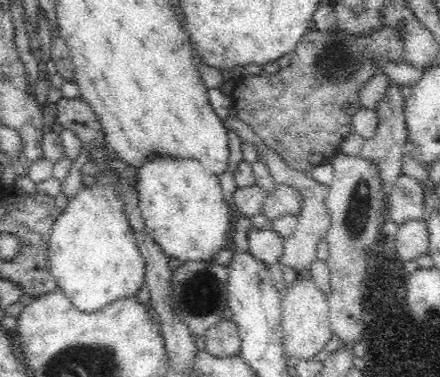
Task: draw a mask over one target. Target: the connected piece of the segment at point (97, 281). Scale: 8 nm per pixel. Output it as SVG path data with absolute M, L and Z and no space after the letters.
M95 182L93 188L83 188L72 201L67 204L67 210L57 218L50 234L49 270L58 290L63 292L75 309L83 313L97 312L123 297L135 299L145 284L146 268L127 221L121 197L114 188L106 188L100 182Z

